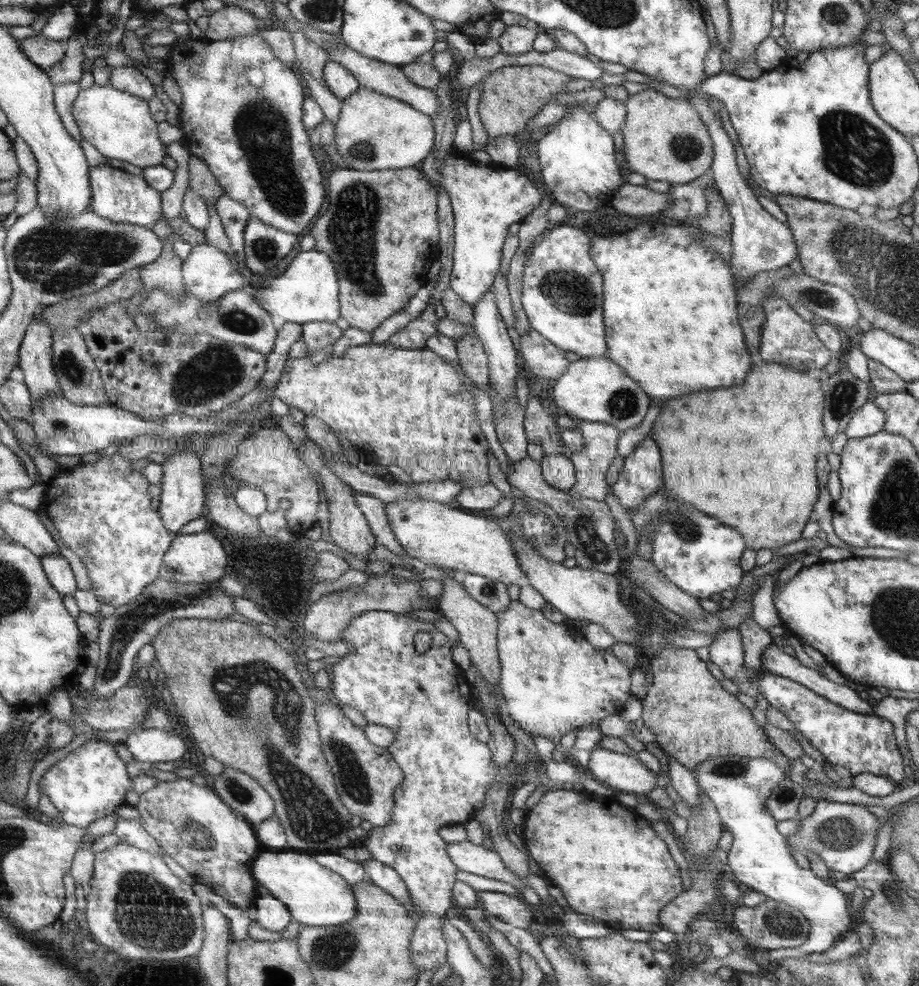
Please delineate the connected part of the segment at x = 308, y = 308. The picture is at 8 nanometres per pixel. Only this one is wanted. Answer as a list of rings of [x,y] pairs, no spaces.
[[[316,249],[297,252],[290,263],[282,275],[266,279],[262,288],[247,287],[252,296],[283,323],[336,322],[341,316],[340,276],[330,255]]]

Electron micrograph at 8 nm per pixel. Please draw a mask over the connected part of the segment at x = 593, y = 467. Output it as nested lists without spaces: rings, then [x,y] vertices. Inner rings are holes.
[[[580,420],[580,423],[576,426],[578,426],[577,428],[583,434],[585,445],[580,452],[574,451],[570,456],[570,460],[574,463],[574,469],[576,469],[576,484],[568,490],[568,493],[570,493],[572,499],[588,497],[604,501],[609,490],[609,485],[606,481],[606,472],[608,472],[612,460],[618,454],[616,443],[618,442],[618,438],[620,438],[620,429],[616,425],[588,422],[587,420]]]

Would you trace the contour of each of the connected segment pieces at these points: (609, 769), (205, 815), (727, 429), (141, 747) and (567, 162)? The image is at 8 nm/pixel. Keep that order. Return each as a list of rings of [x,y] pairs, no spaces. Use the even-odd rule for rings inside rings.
[[[595,748],[589,754],[587,772],[617,792],[630,793],[639,799],[656,787],[657,775],[634,755]]]
[[[178,778],[174,781],[159,781],[158,786],[152,790],[140,794],[140,799],[135,808],[140,813],[140,824],[144,830],[151,834],[162,849],[170,855],[180,866],[194,874],[193,879],[212,888],[214,893],[224,898],[228,903],[234,904],[241,909],[251,910],[254,902],[257,901],[259,886],[253,877],[252,861],[263,846],[259,838],[256,838],[254,828],[239,815],[233,807],[208,786],[199,786],[191,779]],[[186,822],[196,822],[198,828],[208,828],[213,848],[201,850],[196,844],[188,846],[188,840],[184,842],[180,838],[178,826],[184,828]],[[156,828],[172,830],[172,834],[156,834]]]
[[[758,360],[762,362],[754,364],[744,386],[664,401],[650,433],[660,447],[663,486],[670,500],[698,506],[698,510],[706,510],[706,514],[726,522],[726,526],[742,530],[750,550],[770,548],[776,552],[784,544],[802,538],[818,500],[816,454],[822,436],[822,414],[825,414],[824,392],[818,380],[806,376],[806,370],[792,370],[780,362]]]
[[[138,729],[130,733],[123,742],[133,759],[147,766],[158,762],[173,762],[184,752],[184,740],[178,736],[178,729]]]
[[[577,104],[566,106],[568,114],[539,134],[535,152],[541,164],[540,178],[546,187],[546,193],[553,203],[572,208],[578,212],[595,212],[598,208],[613,202],[614,196],[624,185],[624,176],[614,156],[614,140],[601,124],[594,122],[588,110]]]

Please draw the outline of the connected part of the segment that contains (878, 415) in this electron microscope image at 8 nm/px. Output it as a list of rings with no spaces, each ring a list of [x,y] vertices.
[[[873,399],[868,400],[850,419],[845,433],[848,438],[862,438],[872,436],[877,432],[884,431],[886,414],[878,408]]]

